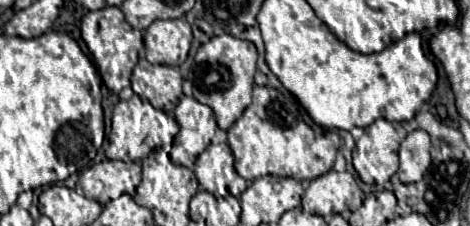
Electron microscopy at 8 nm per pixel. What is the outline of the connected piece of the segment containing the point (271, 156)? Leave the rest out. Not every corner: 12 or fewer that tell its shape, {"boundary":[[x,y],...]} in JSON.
{"boundary":[[273,87],[227,135],[235,169],[311,181],[333,167],[337,133],[316,130]]}

